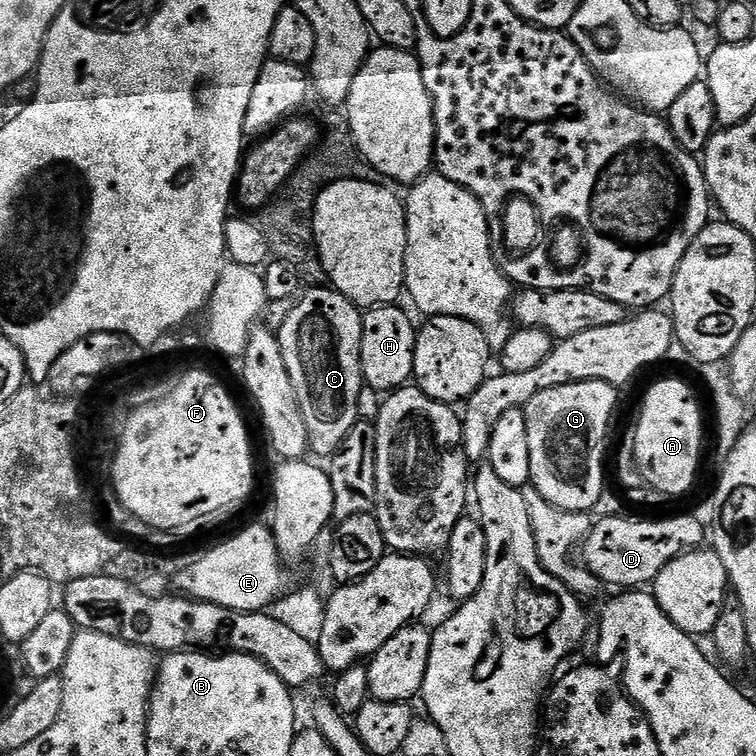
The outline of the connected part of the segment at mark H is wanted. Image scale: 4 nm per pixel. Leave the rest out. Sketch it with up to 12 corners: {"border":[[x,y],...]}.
{"border":[[396,304],[363,313],[360,375],[391,394],[413,379],[417,325]]}

